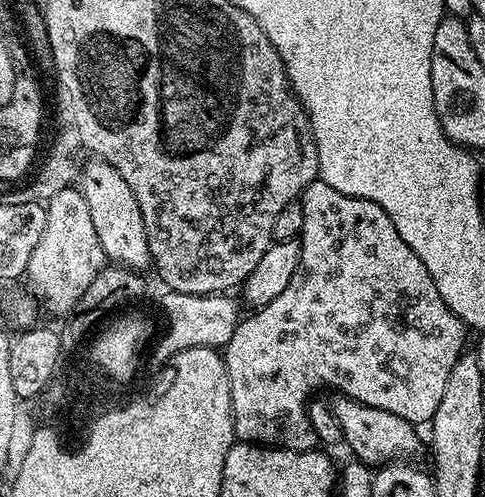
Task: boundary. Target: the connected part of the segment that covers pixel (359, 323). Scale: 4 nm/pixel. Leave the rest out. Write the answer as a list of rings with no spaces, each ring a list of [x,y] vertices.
[[[319,178],[302,190],[300,203],[304,216],[300,237],[302,249],[300,262],[296,266],[296,272],[292,274],[292,280],[277,298],[272,298],[272,302],[268,302],[268,306],[251,311],[249,313],[251,316],[247,320],[246,317],[239,319],[236,330],[224,349],[235,437],[247,444],[260,444],[268,448],[287,448],[297,452],[315,451],[319,447],[319,442],[310,425],[308,405],[317,393],[314,392],[317,388],[334,388],[330,390],[364,406],[388,410],[388,414],[396,414],[415,426],[425,425],[433,420],[436,406],[440,406],[440,397],[444,394],[444,385],[448,383],[448,374],[452,374],[452,366],[456,366],[456,362],[467,347],[467,325],[463,324],[459,316],[452,314],[452,310],[448,310],[444,298],[440,298],[440,290],[436,290],[436,282],[432,282],[432,274],[424,270],[424,262],[420,262],[420,258],[412,254],[412,246],[408,246],[408,242],[400,238],[396,226],[392,226],[392,218],[388,218],[388,214],[384,214],[384,210],[376,206],[376,202],[340,194],[340,190],[332,190],[328,182]]]

